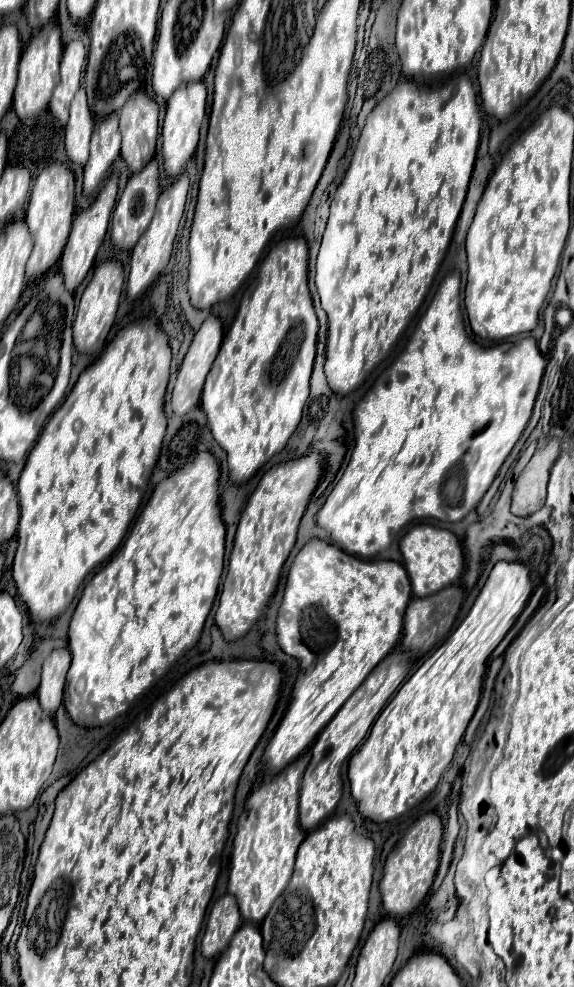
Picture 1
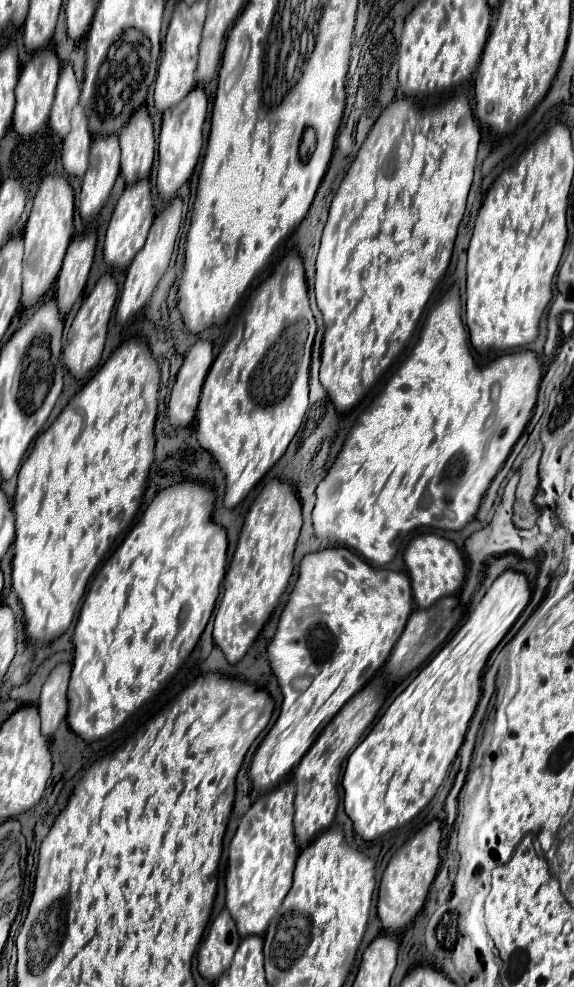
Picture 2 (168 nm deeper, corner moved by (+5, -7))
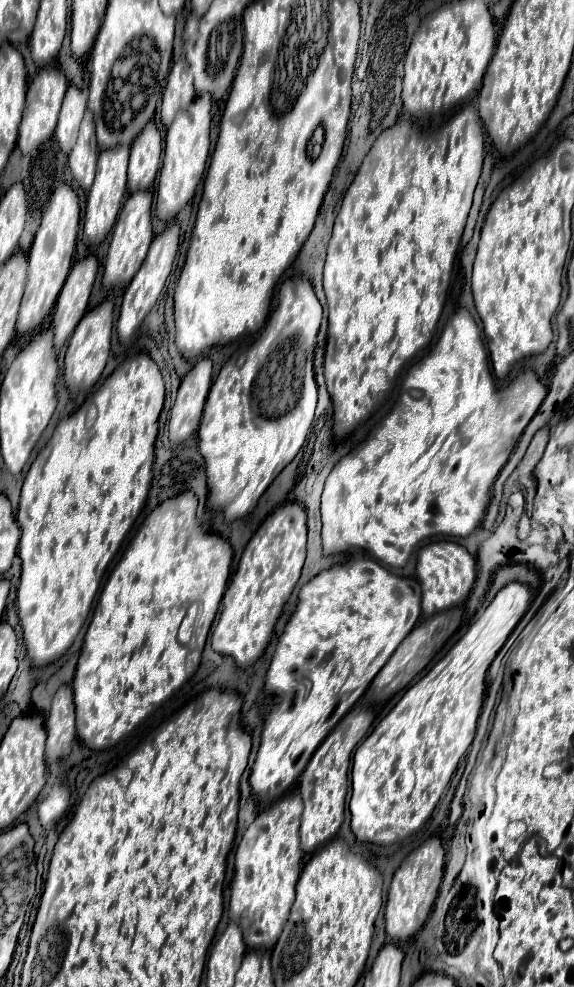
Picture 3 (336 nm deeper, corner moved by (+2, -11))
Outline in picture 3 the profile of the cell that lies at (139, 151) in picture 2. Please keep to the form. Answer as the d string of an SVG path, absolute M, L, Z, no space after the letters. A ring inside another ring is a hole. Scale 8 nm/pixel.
M154 121L140 131L130 147L130 165L128 165L128 189L140 191L150 189L156 179L156 171L160 167L162 155L162 137L154 125Z

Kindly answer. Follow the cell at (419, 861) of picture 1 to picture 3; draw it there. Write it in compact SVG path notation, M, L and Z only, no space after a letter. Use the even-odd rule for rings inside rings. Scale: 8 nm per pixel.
M430 837L424 841L418 849L414 849L396 869L390 889L388 889L388 901L384 909L384 919L386 919L386 933L394 939L408 939L412 937L426 921L434 899L438 895L438 887L442 881L444 873L444 859L446 851L440 843L438 837Z

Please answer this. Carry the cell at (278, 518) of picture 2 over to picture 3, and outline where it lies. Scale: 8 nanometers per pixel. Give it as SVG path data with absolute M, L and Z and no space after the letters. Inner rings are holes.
M298 503L276 507L248 541L238 571L224 597L220 621L212 633L212 647L234 657L238 667L250 667L266 649L284 603L300 577L306 559L306 511Z

